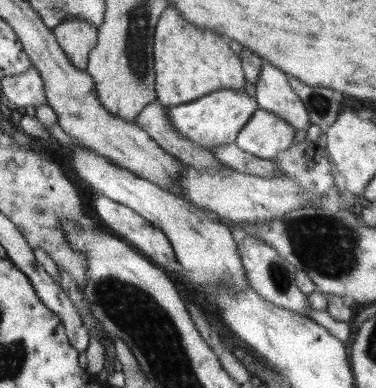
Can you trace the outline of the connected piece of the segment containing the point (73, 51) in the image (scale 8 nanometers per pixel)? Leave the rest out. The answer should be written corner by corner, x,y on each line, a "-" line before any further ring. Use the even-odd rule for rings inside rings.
68,19
51,30
56,41
58,41
58,45
68,57
68,61
74,67
85,70
90,51
97,45
96,27
92,27
80,19

